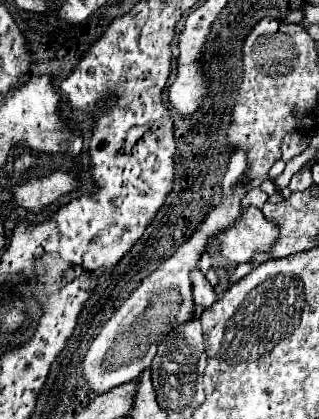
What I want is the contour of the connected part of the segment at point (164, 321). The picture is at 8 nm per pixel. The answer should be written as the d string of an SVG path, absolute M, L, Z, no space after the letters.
M235 186L233 194L225 196L223 202L205 218L205 222L199 226L199 230L179 246L179 252L175 252L171 258L167 258L151 276L141 282L141 286L123 302L123 306L107 320L107 326L101 328L99 336L93 340L91 348L87 350L81 370L83 370L83 380L87 384L87 390L95 396L125 384L133 382L137 374L141 374L143 368L151 366L153 354L157 352L157 342L169 332L173 326L181 324L183 320L189 320L189 314L195 314L195 304L193 304L193 294L191 294L191 278L189 270L197 268L199 256L203 248L207 246L209 238L213 234L219 234L235 222L241 216L241 198L247 192L245 186Z

